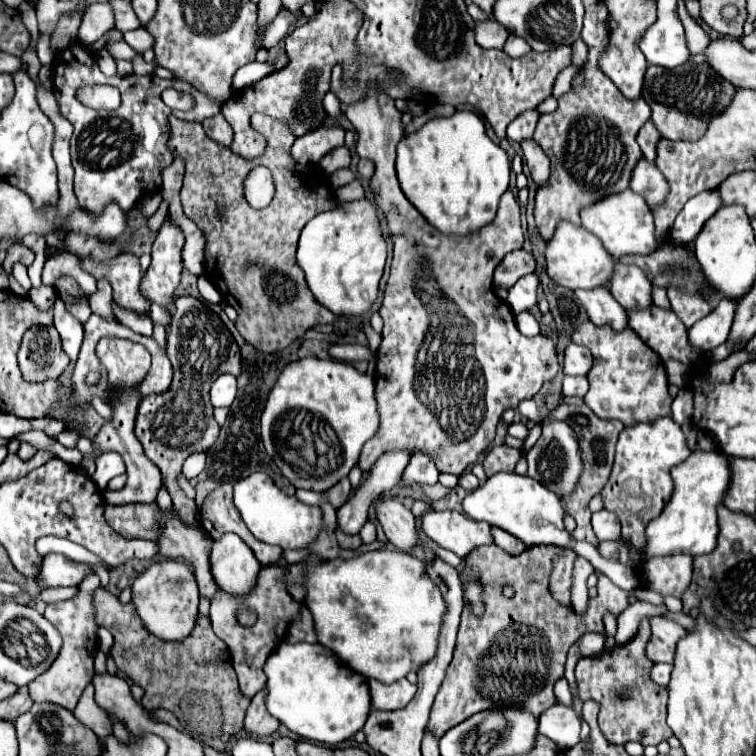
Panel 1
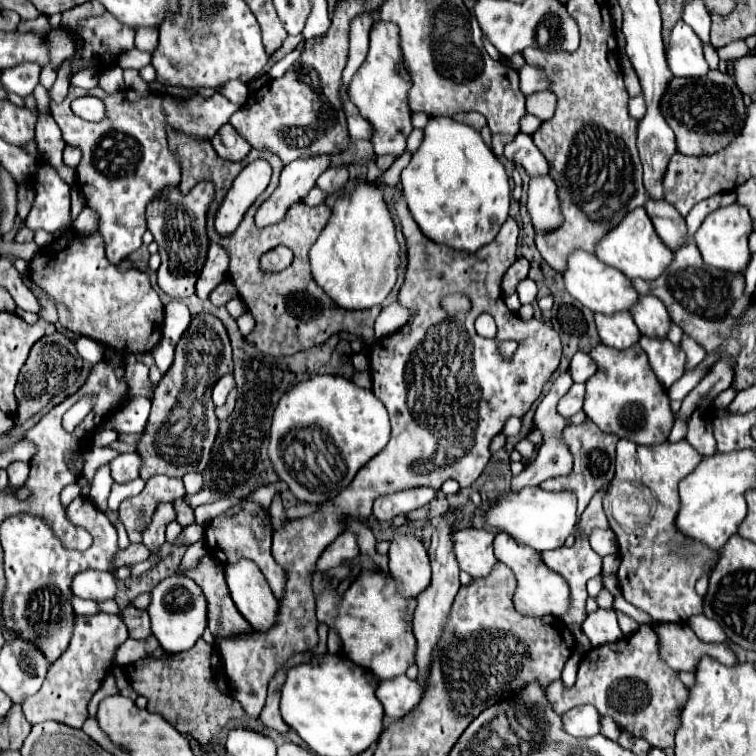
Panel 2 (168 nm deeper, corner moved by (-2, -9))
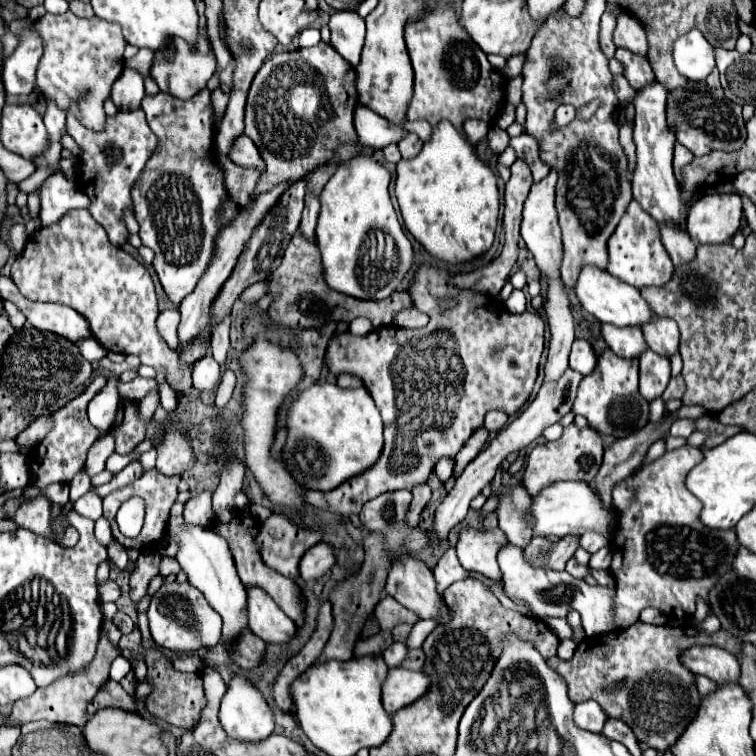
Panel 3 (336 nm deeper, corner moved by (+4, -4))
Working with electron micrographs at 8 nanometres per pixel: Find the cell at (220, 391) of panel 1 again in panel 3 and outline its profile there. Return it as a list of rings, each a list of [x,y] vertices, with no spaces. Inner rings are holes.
[[[208,353],[204,359],[200,359],[192,369],[194,389],[198,391],[214,391],[220,383],[220,365],[214,361],[212,353]]]

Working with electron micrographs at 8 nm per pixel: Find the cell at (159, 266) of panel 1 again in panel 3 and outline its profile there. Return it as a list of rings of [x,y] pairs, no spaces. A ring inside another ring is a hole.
[[[202,89],[186,101],[170,93],[146,95],[142,109],[150,129],[160,137],[160,149],[148,161],[132,189],[134,213],[140,223],[142,245],[156,253],[152,267],[170,301],[180,305],[180,301],[194,291],[196,281],[208,267],[214,255],[216,233],[238,215],[238,207],[228,203],[224,211],[220,209],[226,191],[212,147],[210,89]]]

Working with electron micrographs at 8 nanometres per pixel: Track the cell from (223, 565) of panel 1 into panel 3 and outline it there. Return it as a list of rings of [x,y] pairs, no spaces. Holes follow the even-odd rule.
[[[246,587],[248,627],[264,643],[288,643],[296,633],[296,623],[262,589]]]

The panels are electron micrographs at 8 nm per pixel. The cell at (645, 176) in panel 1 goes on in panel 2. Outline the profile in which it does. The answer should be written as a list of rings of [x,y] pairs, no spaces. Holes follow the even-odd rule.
[[[648,198],[644,204],[646,212],[650,214],[650,220],[662,238],[662,242],[674,252],[682,246],[686,246],[686,222],[684,218],[670,206],[666,200],[652,200]]]

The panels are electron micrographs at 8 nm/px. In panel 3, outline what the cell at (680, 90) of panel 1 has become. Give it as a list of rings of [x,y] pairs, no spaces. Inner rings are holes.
[[[688,81],[684,87],[676,87],[668,93],[666,103],[666,119],[674,129],[676,141],[690,149],[696,157],[706,155],[714,149],[736,151],[742,147],[746,139],[746,127],[742,119],[742,107],[734,101],[728,101],[722,87],[710,89],[708,101],[708,85],[706,81]]]

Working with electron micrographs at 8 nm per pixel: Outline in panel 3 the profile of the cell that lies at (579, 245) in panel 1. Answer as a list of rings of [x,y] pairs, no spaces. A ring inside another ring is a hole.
[[[594,265],[582,267],[574,293],[580,301],[580,305],[602,323],[612,323],[612,325],[624,327],[624,325],[642,325],[652,319],[652,311],[650,311],[648,303],[640,297],[640,291],[636,287],[620,281],[618,277],[612,277],[608,271],[598,269]]]

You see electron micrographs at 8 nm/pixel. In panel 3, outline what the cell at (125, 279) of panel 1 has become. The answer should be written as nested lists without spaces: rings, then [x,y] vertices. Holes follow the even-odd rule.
[[[72,209],[58,223],[38,229],[14,261],[12,279],[30,301],[62,303],[84,315],[94,339],[104,349],[138,355],[144,365],[154,369],[166,367],[168,383],[176,391],[192,387],[190,371],[180,365],[178,353],[166,345],[154,327],[158,299],[150,273],[132,255],[110,245],[104,227],[88,209]]]

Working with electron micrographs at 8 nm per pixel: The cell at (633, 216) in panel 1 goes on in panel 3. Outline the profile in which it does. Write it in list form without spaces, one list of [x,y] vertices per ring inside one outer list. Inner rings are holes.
[[[632,201],[622,217],[622,221],[618,223],[616,231],[612,233],[612,237],[608,239],[608,267],[606,271],[614,277],[618,277],[620,281],[634,285],[634,287],[662,287],[674,271],[672,259],[668,257],[668,251],[664,249],[662,241],[660,241],[660,231],[658,231],[658,223],[656,219],[652,219],[636,201]]]

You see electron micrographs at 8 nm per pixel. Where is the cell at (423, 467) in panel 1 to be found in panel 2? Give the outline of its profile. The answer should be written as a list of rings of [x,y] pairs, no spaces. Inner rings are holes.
[[[414,488],[414,490],[402,490],[398,494],[382,496],[374,502],[374,516],[378,522],[388,522],[396,516],[406,516],[408,512],[426,506],[434,498],[436,490],[430,488]]]

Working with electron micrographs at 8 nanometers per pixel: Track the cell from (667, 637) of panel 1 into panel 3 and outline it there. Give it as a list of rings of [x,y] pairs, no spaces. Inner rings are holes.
[[[694,645],[680,653],[680,663],[688,667],[694,675],[706,675],[716,683],[724,681],[738,681],[740,677],[740,663],[738,659],[728,653],[726,649],[712,647],[712,645]]]

